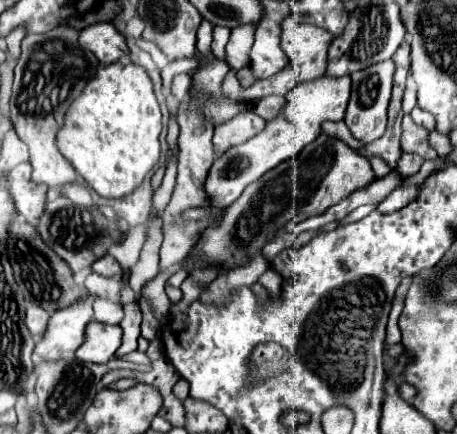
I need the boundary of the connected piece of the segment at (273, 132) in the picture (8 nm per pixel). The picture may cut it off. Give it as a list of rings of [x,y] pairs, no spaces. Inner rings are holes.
[[[324,75],[320,79],[300,83],[294,91],[290,91],[288,107],[280,117],[270,121],[264,131],[260,131],[246,143],[230,147],[222,157],[214,159],[210,173],[206,177],[206,195],[208,195],[210,207],[226,209],[242,195],[242,191],[250,183],[260,179],[266,171],[274,169],[278,163],[298,155],[304,149],[304,145],[312,143],[320,135],[320,123],[342,121],[346,115],[350,85],[352,85],[350,77]]]

